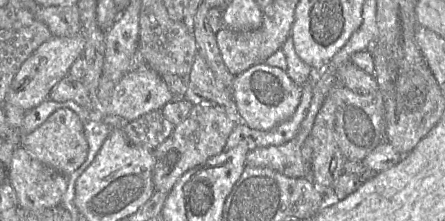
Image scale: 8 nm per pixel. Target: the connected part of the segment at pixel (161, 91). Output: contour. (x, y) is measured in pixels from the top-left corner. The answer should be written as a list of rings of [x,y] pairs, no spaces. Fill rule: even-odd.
[[[149,67],[128,72],[115,86],[107,113],[131,122],[174,100],[162,77]]]

